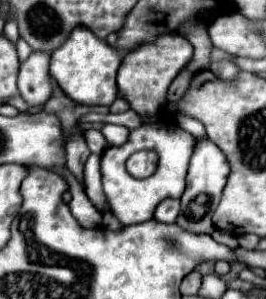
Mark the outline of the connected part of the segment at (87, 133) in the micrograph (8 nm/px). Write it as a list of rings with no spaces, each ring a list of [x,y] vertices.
[[[88,128],[88,130],[84,130],[84,138],[86,138],[86,144],[88,144],[90,152],[94,152],[94,154],[102,154],[106,150],[106,146],[108,146],[108,142],[102,136],[100,130]]]

